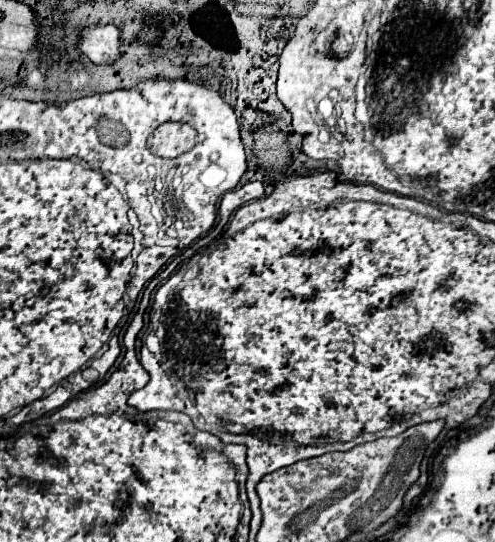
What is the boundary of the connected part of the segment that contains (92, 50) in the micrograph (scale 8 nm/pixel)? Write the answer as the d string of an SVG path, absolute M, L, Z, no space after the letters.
M115 25L79 27L77 47L93 63L111 63L119 57L119 31Z

